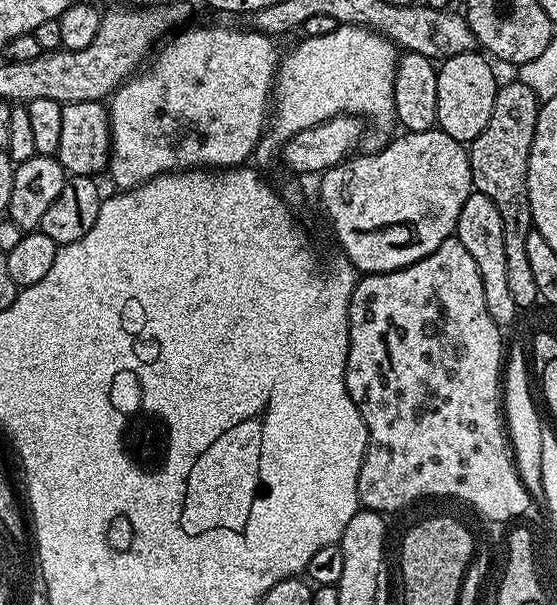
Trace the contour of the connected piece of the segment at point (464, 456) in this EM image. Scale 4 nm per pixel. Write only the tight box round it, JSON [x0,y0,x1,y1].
[347,238,532,520]

